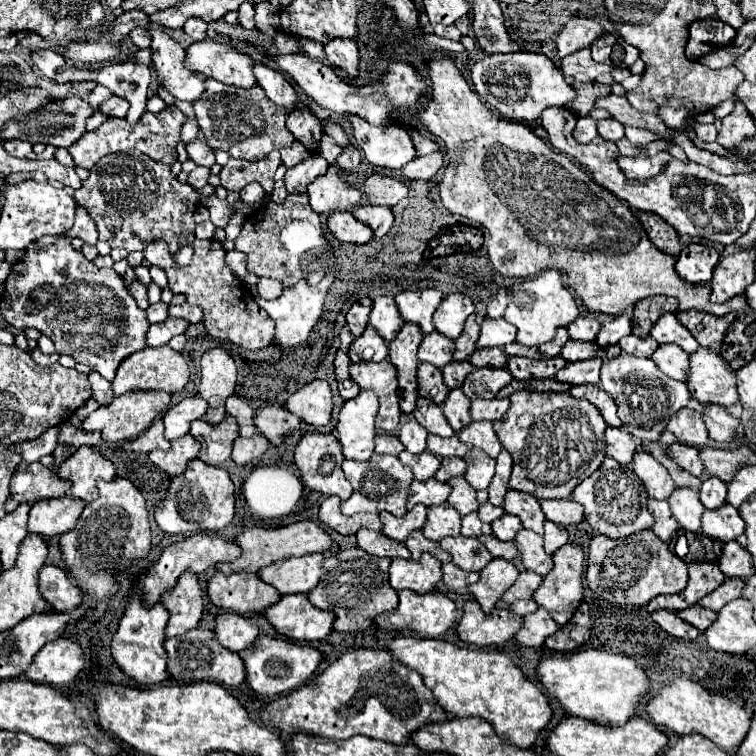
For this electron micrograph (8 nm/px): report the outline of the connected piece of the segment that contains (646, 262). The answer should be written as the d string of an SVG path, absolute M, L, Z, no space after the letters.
M429 52L429 60L427 60L427 80L431 84L431 100L419 108L419 110L413 110L411 116L415 116L419 120L419 124L425 126L427 132L431 132L433 136L441 138L445 142L445 154L447 154L447 166L445 166L445 174L443 174L443 180L439 182L439 196L441 196L441 202L443 206L451 212L451 214L459 214L459 216L465 216L473 222L477 222L479 226L483 226L485 230L491 232L491 242L489 242L489 260L493 264L493 268L503 274L503 276L517 276L517 278L527 278L527 276L535 276L547 268L553 268L553 270L559 270L559 272L565 272L567 280L569 280L569 290L573 290L585 308L589 308L591 312L603 312L603 314L609 314L609 316L619 316L619 314L629 314L635 306L637 300L641 298L647 298L647 296L655 296L655 294L663 294L663 296L673 296L679 300L679 310L703 310L703 312L709 312L709 314L717 314L717 316L723 316L723 314L729 314L731 310L733 312L749 312L747 308L747 302L743 296L735 296L731 300L727 300L725 304L713 304L709 302L709 286L691 286L687 284L685 280L681 280L675 272L675 258L673 256L667 256L663 252L659 252L649 240L647 240L647 232L643 232L643 226L639 224L639 220L633 216L631 208L621 202L617 196L613 196L609 190L605 190L603 186L599 186L581 166L577 166L573 160L569 160L565 154L561 152L553 152L553 148L549 148L539 136L535 136L535 132L525 126L525 124L519 124L519 122L511 122L511 120L505 120L501 118L497 112L493 110L487 110L487 104L483 104L479 100L479 96L471 90L471 86L467 84L467 80L461 76L459 68L453 64L453 60L441 52Z

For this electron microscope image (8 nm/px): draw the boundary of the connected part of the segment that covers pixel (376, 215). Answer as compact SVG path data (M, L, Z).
M361 206L353 210L353 216L367 224L373 230L373 238L381 238L389 232L393 224L393 214L391 208L379 208L379 206Z

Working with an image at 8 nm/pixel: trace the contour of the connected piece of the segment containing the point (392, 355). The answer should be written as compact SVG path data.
M405 324L393 342L389 342L389 360L397 370L401 412L411 414L417 402L417 348L423 340L421 330L415 324Z

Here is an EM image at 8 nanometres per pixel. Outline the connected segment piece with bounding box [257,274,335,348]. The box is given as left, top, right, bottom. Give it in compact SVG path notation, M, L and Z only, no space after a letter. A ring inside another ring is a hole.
M325 276L319 284L311 286L305 280L299 280L293 288L285 288L283 294L277 300L263 300L257 296L257 304L271 316L271 320L275 322L275 336L273 336L273 344L279 348L293 348L299 346L307 340L309 332L313 330L313 326L317 324L321 310L323 310L323 300L327 294L329 284L333 282L335 276Z

